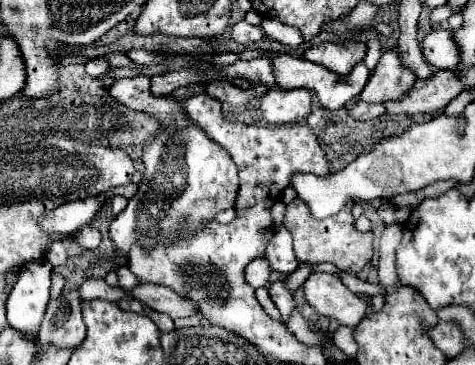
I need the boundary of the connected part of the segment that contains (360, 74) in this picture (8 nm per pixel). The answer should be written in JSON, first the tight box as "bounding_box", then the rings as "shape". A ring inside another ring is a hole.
{"bounding_box":[271,53,369,111],"shape":[[[289,53],[273,55],[271,63],[275,67],[275,83],[279,87],[283,87],[283,89],[299,89],[299,87],[309,89],[309,91],[313,91],[319,97],[319,103],[327,111],[337,111],[337,109],[345,107],[351,99],[355,99],[363,91],[367,79],[369,79],[369,69],[365,67],[365,63],[355,65],[355,69],[347,77],[339,77],[333,71],[329,71],[327,67],[323,67],[323,65],[311,63],[311,61],[303,59],[303,57],[293,57]]]}

